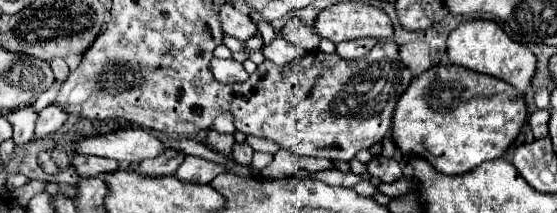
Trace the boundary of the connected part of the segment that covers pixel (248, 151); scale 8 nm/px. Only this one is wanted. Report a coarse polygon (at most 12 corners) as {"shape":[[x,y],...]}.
{"shape":[[246,141],[234,143],[232,155],[236,163],[248,165],[252,149]]}

